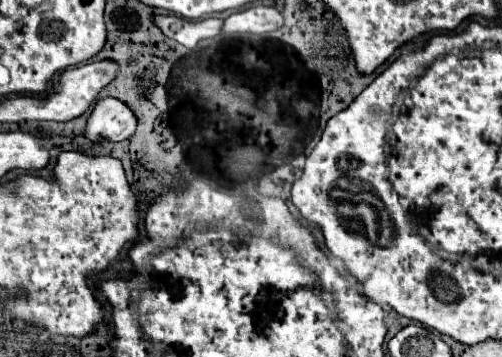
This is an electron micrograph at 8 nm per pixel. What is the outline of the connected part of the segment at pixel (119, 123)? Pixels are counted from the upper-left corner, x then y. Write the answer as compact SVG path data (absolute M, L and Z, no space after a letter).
M99 99L87 119L83 137L91 143L125 141L133 135L137 125L131 109L119 99Z

